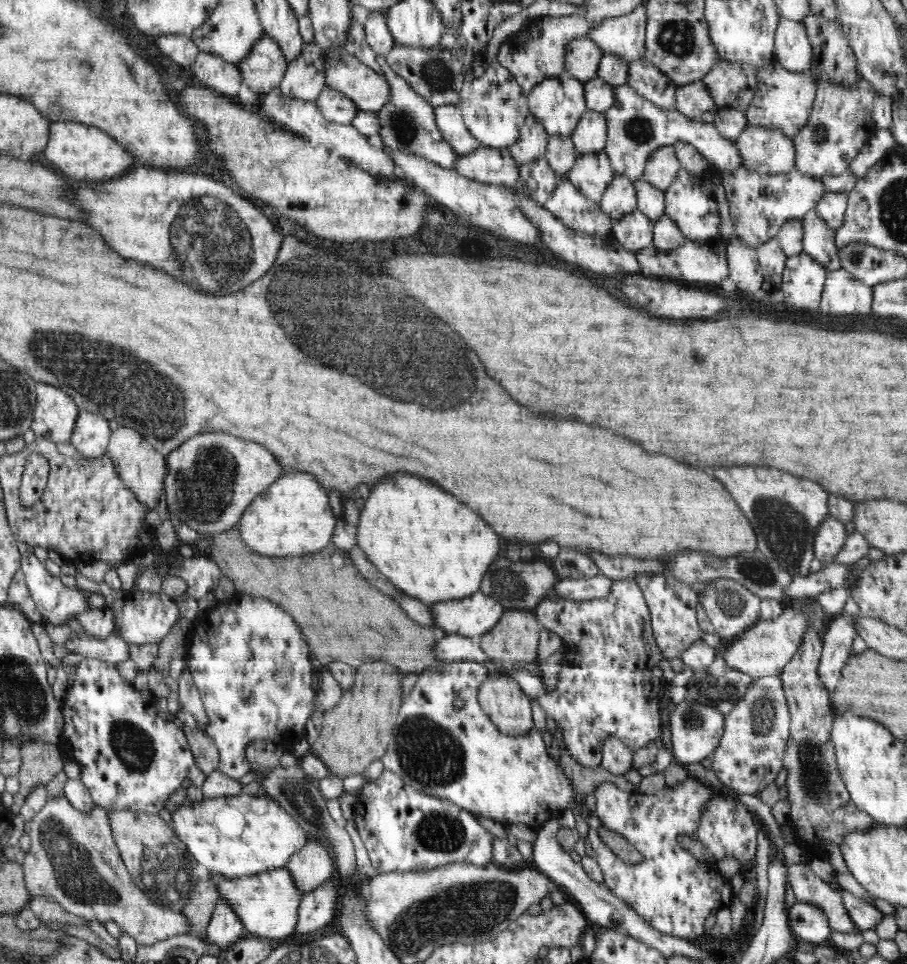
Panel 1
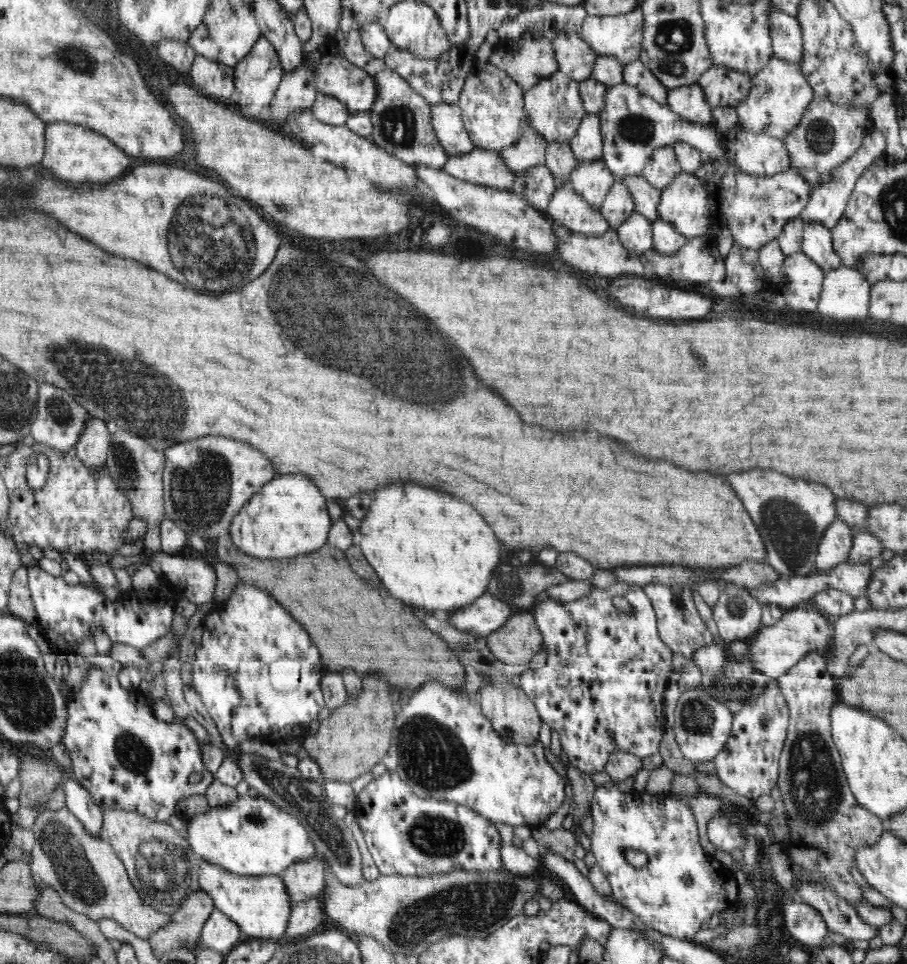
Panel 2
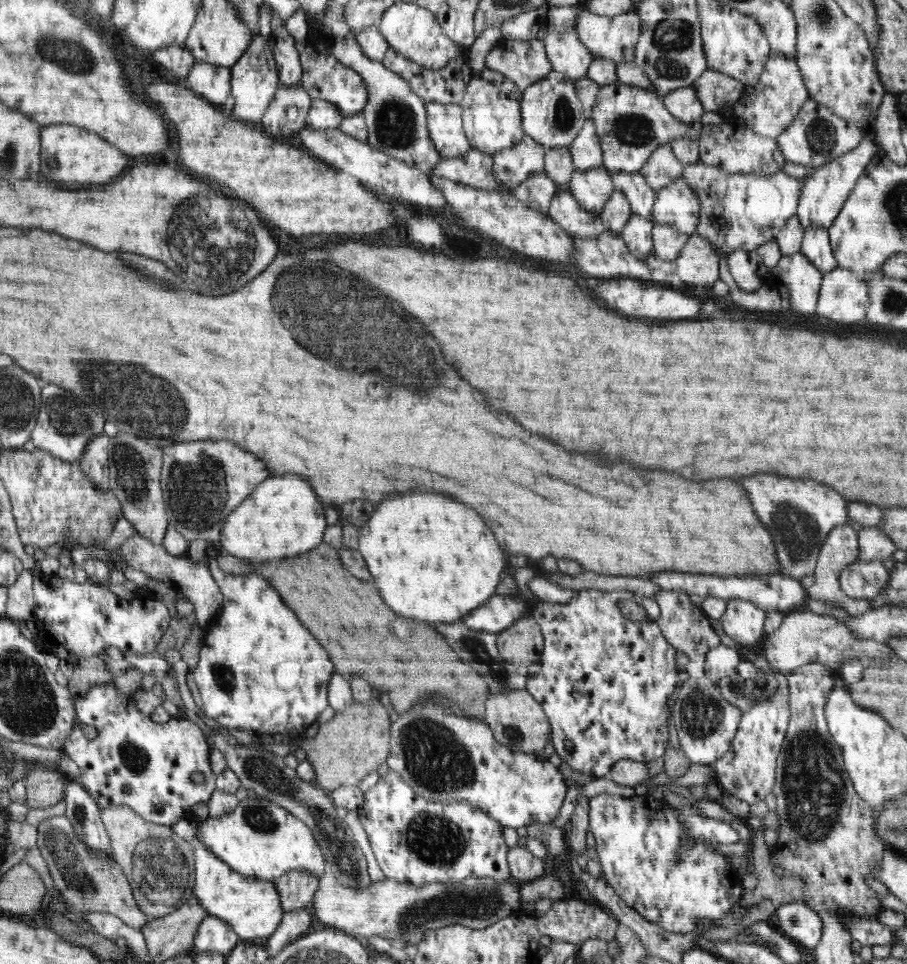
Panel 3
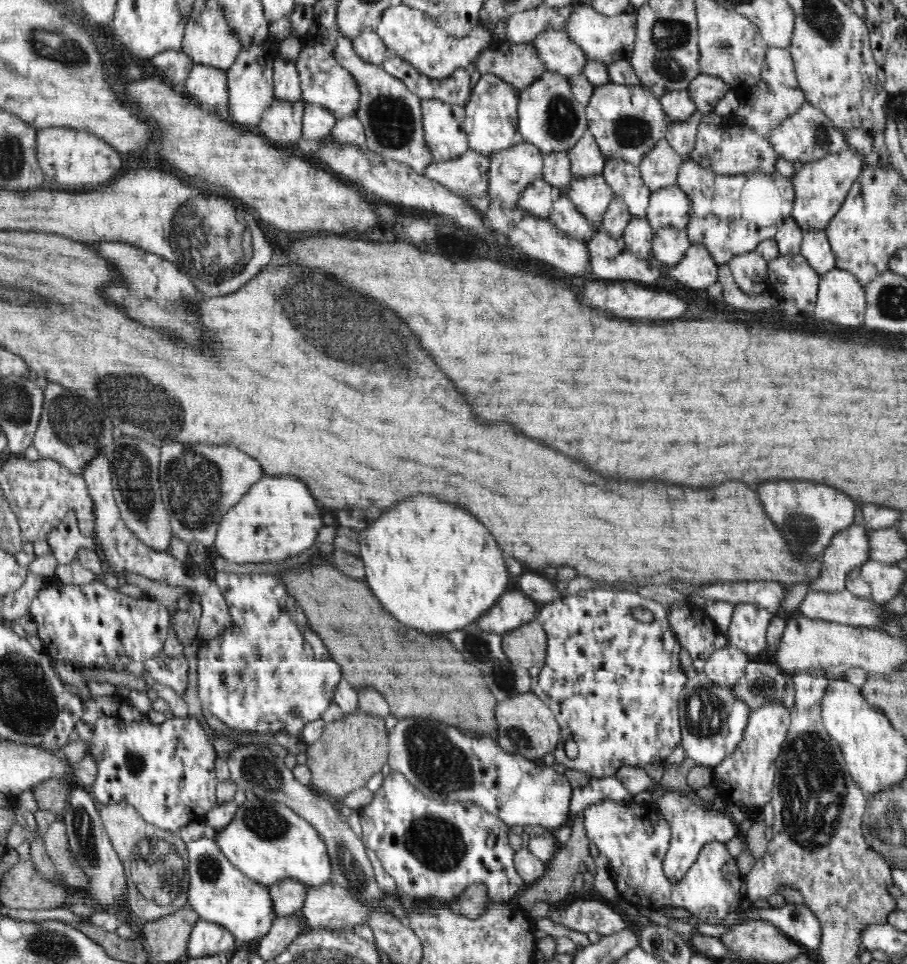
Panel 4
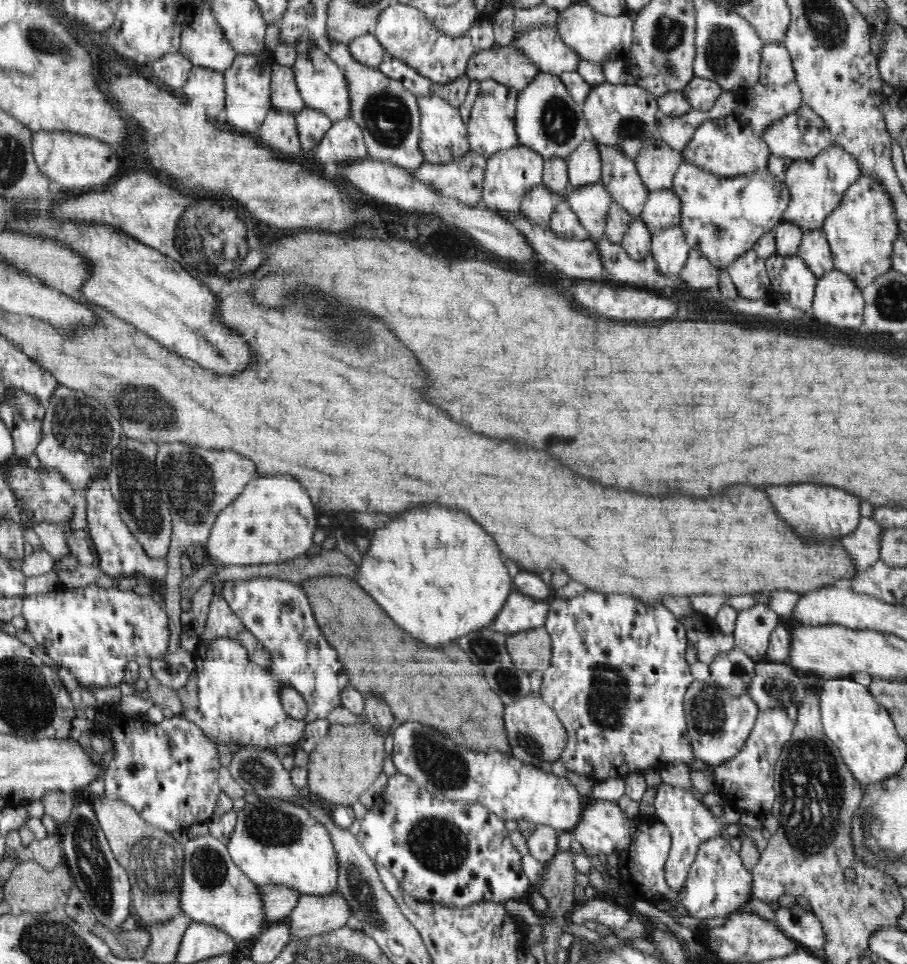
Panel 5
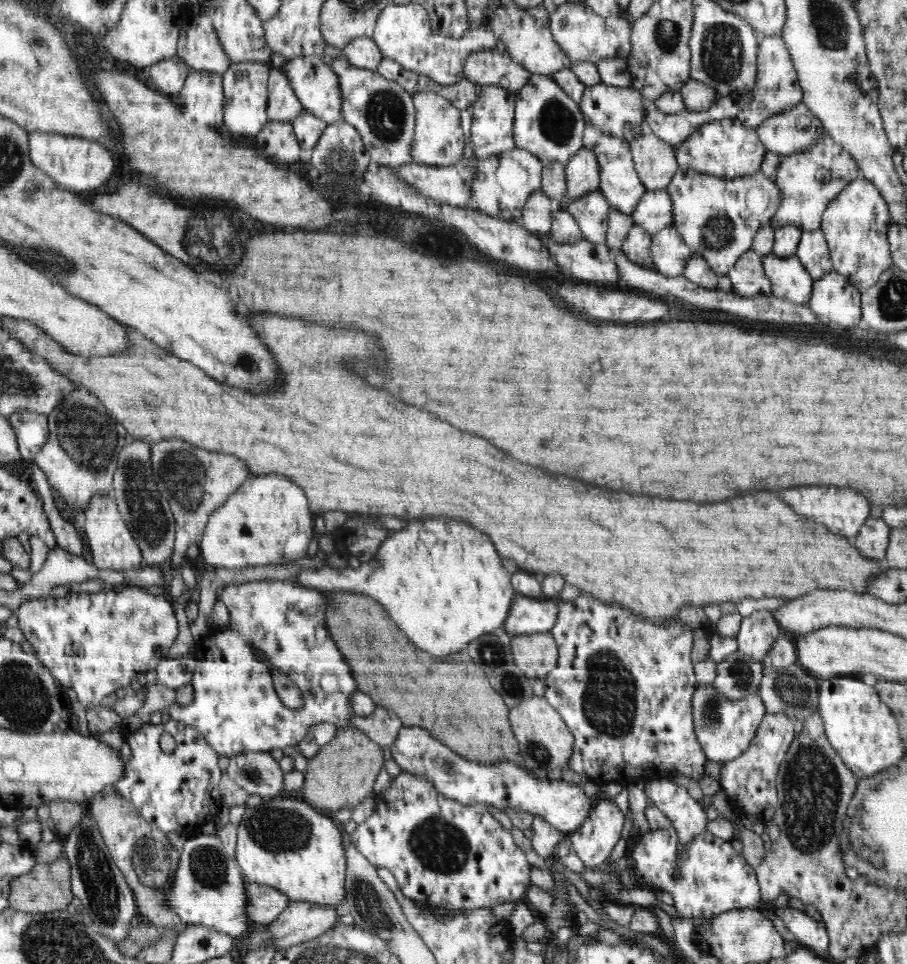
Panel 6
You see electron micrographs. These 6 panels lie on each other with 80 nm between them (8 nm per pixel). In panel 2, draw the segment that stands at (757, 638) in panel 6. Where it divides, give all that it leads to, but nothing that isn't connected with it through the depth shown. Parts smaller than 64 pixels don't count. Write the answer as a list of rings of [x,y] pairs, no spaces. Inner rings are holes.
[[[735,583],[721,587],[718,602],[711,609],[724,643],[752,640],[762,626],[761,608],[760,601],[744,587]]]

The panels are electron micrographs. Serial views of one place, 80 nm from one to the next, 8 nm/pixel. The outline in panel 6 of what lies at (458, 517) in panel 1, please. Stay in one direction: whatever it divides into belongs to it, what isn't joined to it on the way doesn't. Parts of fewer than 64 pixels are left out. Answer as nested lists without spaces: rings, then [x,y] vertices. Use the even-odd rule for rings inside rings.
[[[410,522],[404,529],[392,534],[392,542],[384,546],[384,554],[380,554],[380,562],[376,562],[376,566],[356,569],[348,566],[342,570],[302,569],[296,584],[318,591],[332,591],[332,594],[338,591],[371,596],[389,612],[413,645],[432,656],[466,651],[466,644],[470,644],[471,640],[502,628],[516,595],[511,574],[502,566],[492,542],[488,542],[480,530],[460,526],[460,522]]]

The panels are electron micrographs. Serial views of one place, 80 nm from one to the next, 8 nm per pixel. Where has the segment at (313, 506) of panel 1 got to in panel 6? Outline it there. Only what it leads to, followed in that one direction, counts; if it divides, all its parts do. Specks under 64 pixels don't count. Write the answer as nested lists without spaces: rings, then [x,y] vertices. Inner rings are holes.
[[[277,474],[249,476],[225,499],[225,503],[210,514],[200,542],[202,558],[218,569],[246,569],[264,564],[286,564],[307,556],[308,544],[316,536],[316,514],[309,510],[304,491],[292,480]]]

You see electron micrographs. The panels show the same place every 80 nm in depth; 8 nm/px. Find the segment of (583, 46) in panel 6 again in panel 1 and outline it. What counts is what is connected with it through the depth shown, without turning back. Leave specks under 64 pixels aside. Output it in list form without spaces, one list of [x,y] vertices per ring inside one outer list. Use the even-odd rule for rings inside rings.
[[[642,4],[630,14],[600,20],[587,36],[604,54],[622,57],[630,64],[644,60],[646,20],[646,8]]]

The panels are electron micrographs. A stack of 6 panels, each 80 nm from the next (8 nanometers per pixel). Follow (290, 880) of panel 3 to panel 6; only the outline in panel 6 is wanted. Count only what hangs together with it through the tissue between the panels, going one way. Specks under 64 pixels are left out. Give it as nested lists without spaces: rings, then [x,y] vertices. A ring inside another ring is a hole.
[[[242,879],[246,893],[246,917],[248,921],[258,925],[273,922],[284,910],[288,909],[288,899],[284,894],[270,886],[258,885]]]

